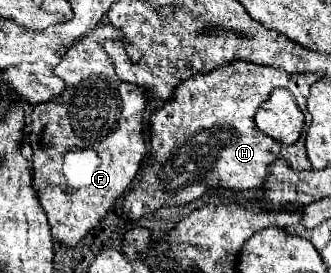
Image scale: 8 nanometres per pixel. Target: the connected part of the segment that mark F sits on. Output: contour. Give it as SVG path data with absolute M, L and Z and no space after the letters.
M99 26L89 36L69 48L61 64L55 66L55 74L65 80L67 88L61 96L35 106L29 144L33 148L33 186L38 192L39 204L49 218L53 240L65 248L73 248L89 230L97 228L107 212L115 206L115 200L133 182L143 156L147 154L143 138L143 120L147 110L147 88L123 82L113 68L107 52L101 48L101 40L117 40L121 32L113 26Z

